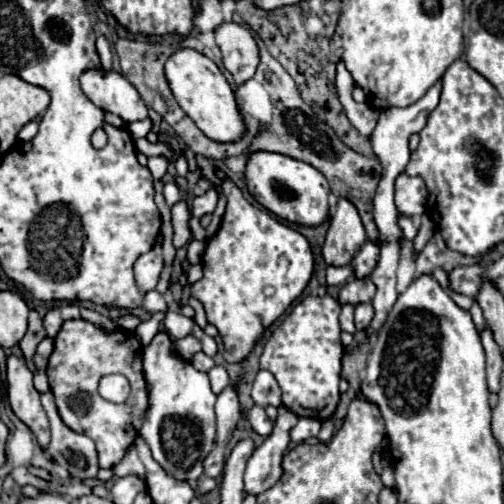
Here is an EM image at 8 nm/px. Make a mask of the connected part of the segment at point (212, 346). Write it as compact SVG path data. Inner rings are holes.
M198 325L194 327L194 333L192 333L194 337L198 337L200 341L202 341L202 351L208 355L208 357L214 357L216 353L218 353L218 347L216 347L216 341L212 339L212 337L208 337Z

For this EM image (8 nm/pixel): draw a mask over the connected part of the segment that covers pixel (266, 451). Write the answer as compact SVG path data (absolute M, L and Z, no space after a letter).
M278 407L278 417L274 431L264 439L264 443L254 451L244 473L244 491L248 495L260 495L276 483L282 475L282 455L290 445L290 431L298 423L298 415L288 407Z

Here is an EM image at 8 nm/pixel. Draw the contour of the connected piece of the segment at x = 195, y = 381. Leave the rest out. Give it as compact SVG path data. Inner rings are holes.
M158 331L154 339L144 345L144 375L148 381L150 391L150 409L148 417L140 429L140 437L148 443L152 457L162 465L168 475L180 479L180 481L196 481L202 475L202 463L206 455L214 447L214 435L216 435L216 415L214 415L214 403L216 395L210 389L208 375L202 371L196 371L190 361L180 359L170 345L170 335L166 331Z

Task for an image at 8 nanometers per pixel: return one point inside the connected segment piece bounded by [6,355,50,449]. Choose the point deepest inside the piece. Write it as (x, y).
(25, 401)

